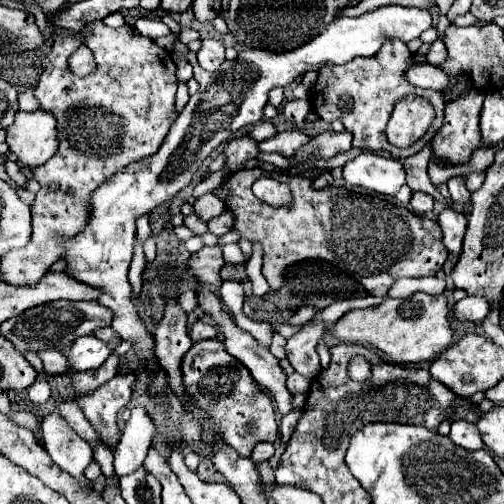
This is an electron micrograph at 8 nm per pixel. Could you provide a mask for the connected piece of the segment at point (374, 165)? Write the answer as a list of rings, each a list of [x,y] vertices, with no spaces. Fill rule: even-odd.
[[[370,152],[348,160],[342,166],[342,178],[352,186],[362,186],[386,196],[394,196],[406,182],[406,172],[396,158]]]

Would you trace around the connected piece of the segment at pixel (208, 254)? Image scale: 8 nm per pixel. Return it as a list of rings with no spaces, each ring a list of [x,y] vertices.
[[[204,246],[196,254],[192,254],[188,268],[201,282],[220,286],[220,268],[224,266],[222,248],[220,246]]]

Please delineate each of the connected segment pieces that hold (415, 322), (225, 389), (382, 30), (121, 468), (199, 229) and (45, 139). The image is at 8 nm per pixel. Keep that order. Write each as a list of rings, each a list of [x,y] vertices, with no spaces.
[[[414,292],[408,298],[384,298],[382,304],[350,310],[346,312],[332,328],[330,334],[352,344],[372,346],[384,352],[392,362],[424,362],[434,360],[452,344],[452,328],[450,328],[450,310],[446,304],[446,296],[430,296],[424,292]]]
[[[220,340],[196,342],[182,360],[182,372],[184,384],[196,404],[212,414],[212,418],[204,422],[204,427],[218,434],[240,456],[250,456],[258,442],[274,442],[278,438],[276,412],[270,396],[252,380],[248,368],[226,352]]]
[[[388,4],[354,18],[340,16],[332,20],[320,36],[290,52],[276,54],[266,50],[244,50],[238,54],[236,60],[226,60],[216,72],[206,72],[198,64],[194,64],[194,78],[198,80],[200,88],[194,96],[190,96],[188,104],[174,120],[160,150],[148,160],[130,164],[94,192],[90,224],[76,238],[64,242],[64,258],[68,260],[66,272],[80,282],[102,288],[102,296],[98,298],[98,302],[114,312],[112,328],[122,340],[132,344],[136,358],[144,360],[146,368],[152,372],[152,382],[148,390],[154,402],[166,408],[170,406],[166,392],[166,376],[164,370],[158,366],[152,350],[154,338],[146,330],[130,300],[132,286],[128,282],[128,268],[132,262],[136,218],[152,212],[158,204],[170,200],[176,192],[188,186],[194,172],[202,166],[202,162],[210,156],[214,148],[230,140],[240,128],[260,122],[262,108],[268,102],[268,90],[272,90],[274,86],[288,86],[302,74],[310,70],[320,70],[328,64],[346,64],[356,56],[370,58],[382,48],[384,38],[398,38],[410,42],[430,26],[432,14],[428,10]]]
[[[134,408],[122,430],[120,444],[114,450],[114,470],[118,476],[128,476],[142,466],[154,438],[154,424],[144,408]]]
[[[192,214],[192,216],[186,216],[184,218],[184,226],[188,226],[194,234],[204,234],[204,232],[208,232],[208,228],[206,228],[206,224],[198,218],[198,214]]]
[[[46,110],[18,112],[10,128],[6,128],[6,144],[10,154],[26,168],[36,168],[56,154],[56,118]]]

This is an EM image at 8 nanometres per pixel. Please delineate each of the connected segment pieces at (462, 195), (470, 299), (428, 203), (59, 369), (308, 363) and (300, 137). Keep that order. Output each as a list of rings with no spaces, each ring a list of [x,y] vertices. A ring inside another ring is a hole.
[[[452,176],[448,180],[448,190],[452,196],[452,208],[456,208],[458,212],[464,212],[464,204],[470,202],[470,192],[466,190],[464,176]]]
[[[466,296],[464,300],[456,302],[454,304],[454,310],[452,310],[452,316],[460,322],[464,320],[470,320],[470,322],[476,322],[476,320],[484,320],[488,316],[488,302],[486,298],[482,296]]]
[[[414,192],[412,194],[412,200],[410,200],[410,206],[414,212],[418,214],[424,214],[424,212],[430,212],[432,206],[434,206],[434,198],[426,192]]]
[[[44,350],[44,352],[38,352],[42,362],[44,362],[44,372],[48,374],[66,374],[70,368],[68,368],[68,362],[66,362],[66,356],[60,354],[58,350]]]
[[[308,322],[304,324],[286,344],[286,358],[290,360],[292,368],[308,378],[314,378],[322,366],[316,354],[316,344],[326,330],[324,322]]]
[[[292,130],[292,132],[280,132],[264,142],[260,142],[260,150],[262,152],[280,152],[280,154],[294,154],[300,146],[304,146],[304,142],[308,140],[306,134]]]

